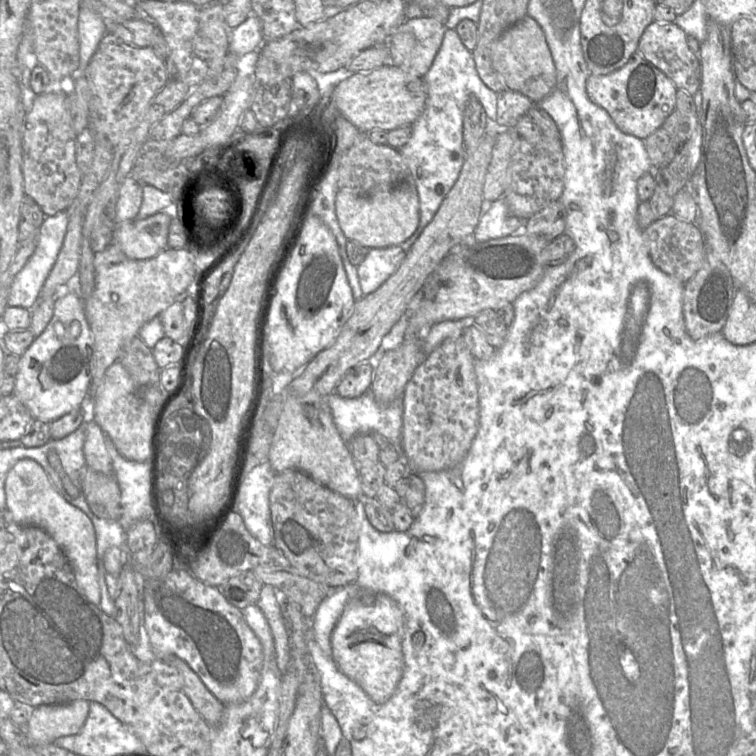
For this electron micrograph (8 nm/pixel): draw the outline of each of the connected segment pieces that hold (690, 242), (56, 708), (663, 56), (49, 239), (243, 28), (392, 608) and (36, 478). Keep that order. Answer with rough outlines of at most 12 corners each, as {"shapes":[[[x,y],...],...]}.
{"shapes":[[[667,214],[643,229],[653,264],[681,283],[704,262],[695,223]],[[83,699],[37,706],[27,722],[35,744],[78,733]],[[652,22],[636,52],[695,96],[698,55],[675,23]],[[67,210],[45,216],[9,306],[32,309],[63,244]],[[250,14],[231,30],[229,52],[240,57],[263,43],[261,21]],[[383,593],[349,600],[332,659],[376,703],[404,668],[404,613]],[[19,460],[5,480],[6,511],[46,531],[76,582],[100,603],[88,516],[42,466]]]}

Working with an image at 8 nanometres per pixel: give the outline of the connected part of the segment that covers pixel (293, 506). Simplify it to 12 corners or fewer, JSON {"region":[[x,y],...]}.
{"region":[[276,473],[273,545],[297,574],[356,582],[353,500]]}

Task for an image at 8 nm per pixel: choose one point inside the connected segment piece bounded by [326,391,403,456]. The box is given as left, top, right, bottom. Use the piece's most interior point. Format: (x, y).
(352, 416)

